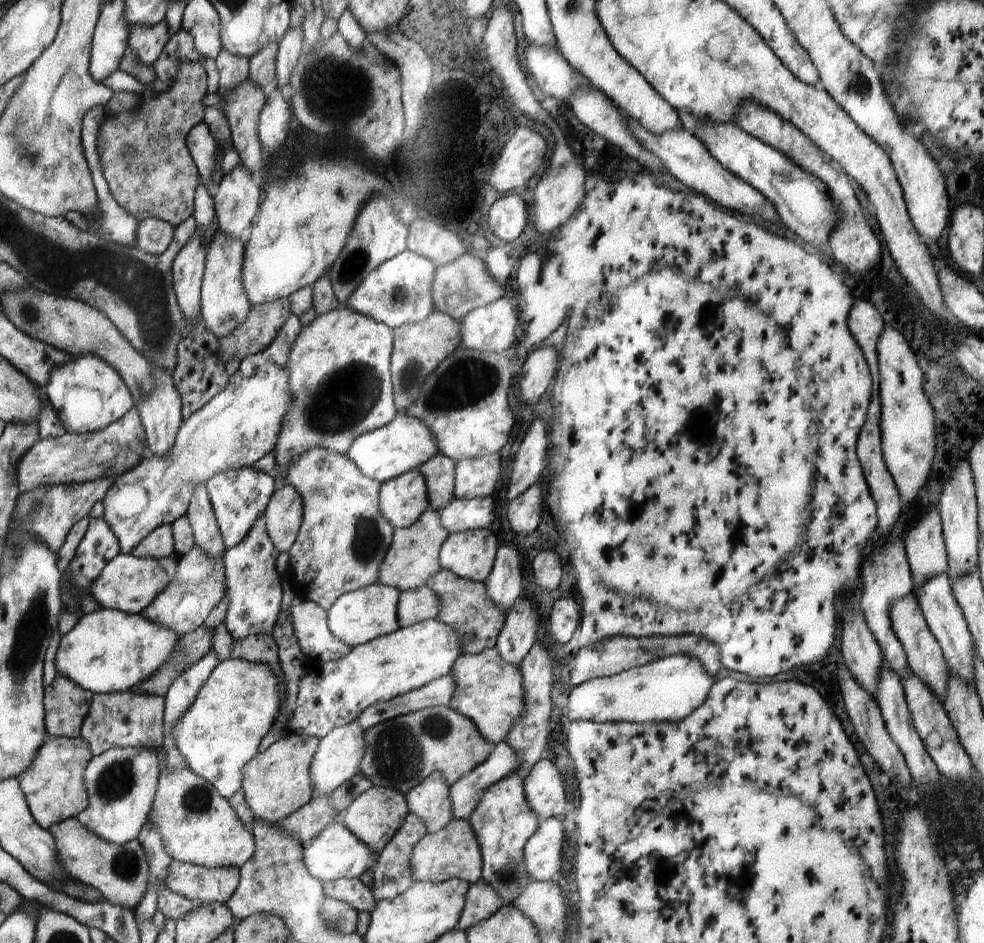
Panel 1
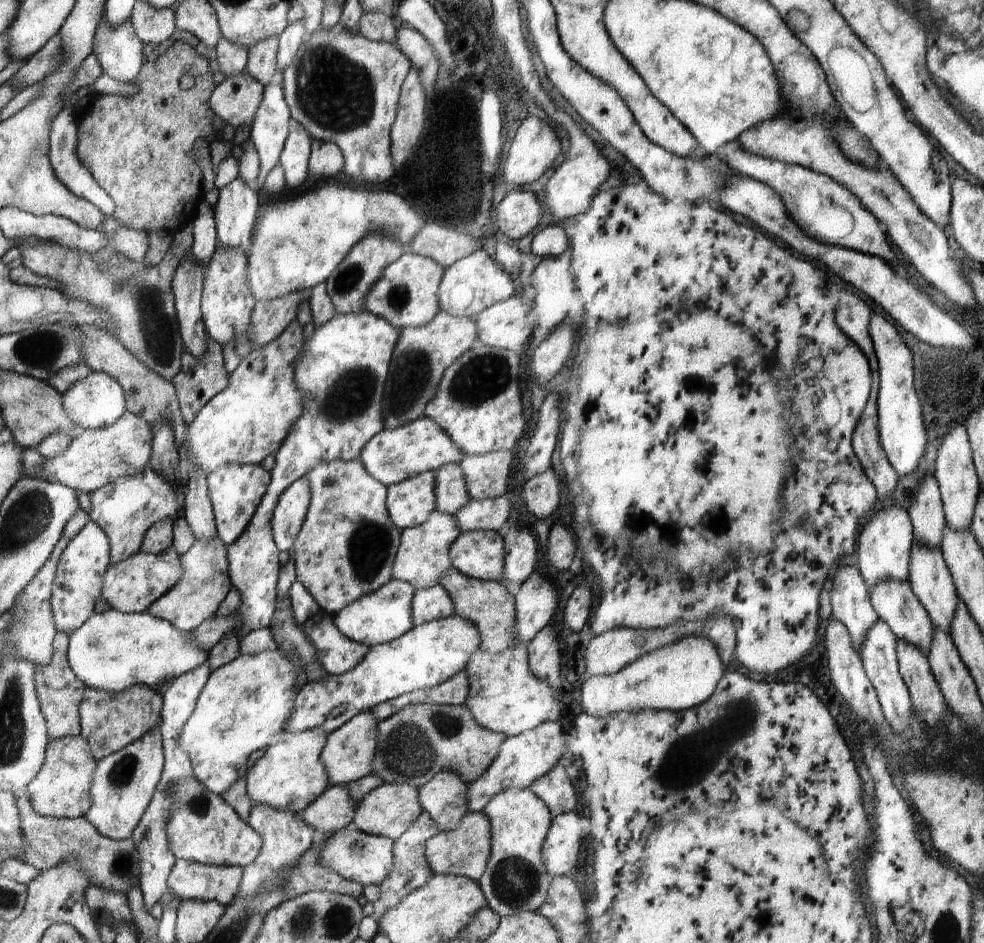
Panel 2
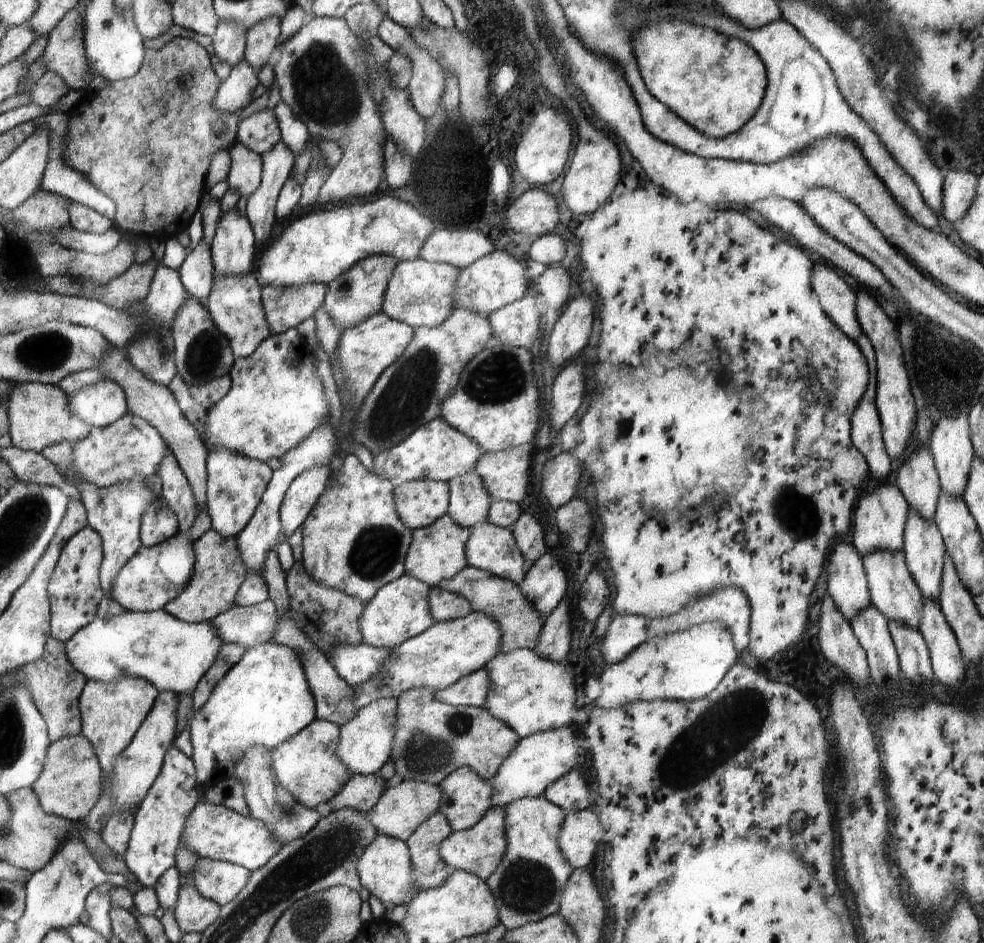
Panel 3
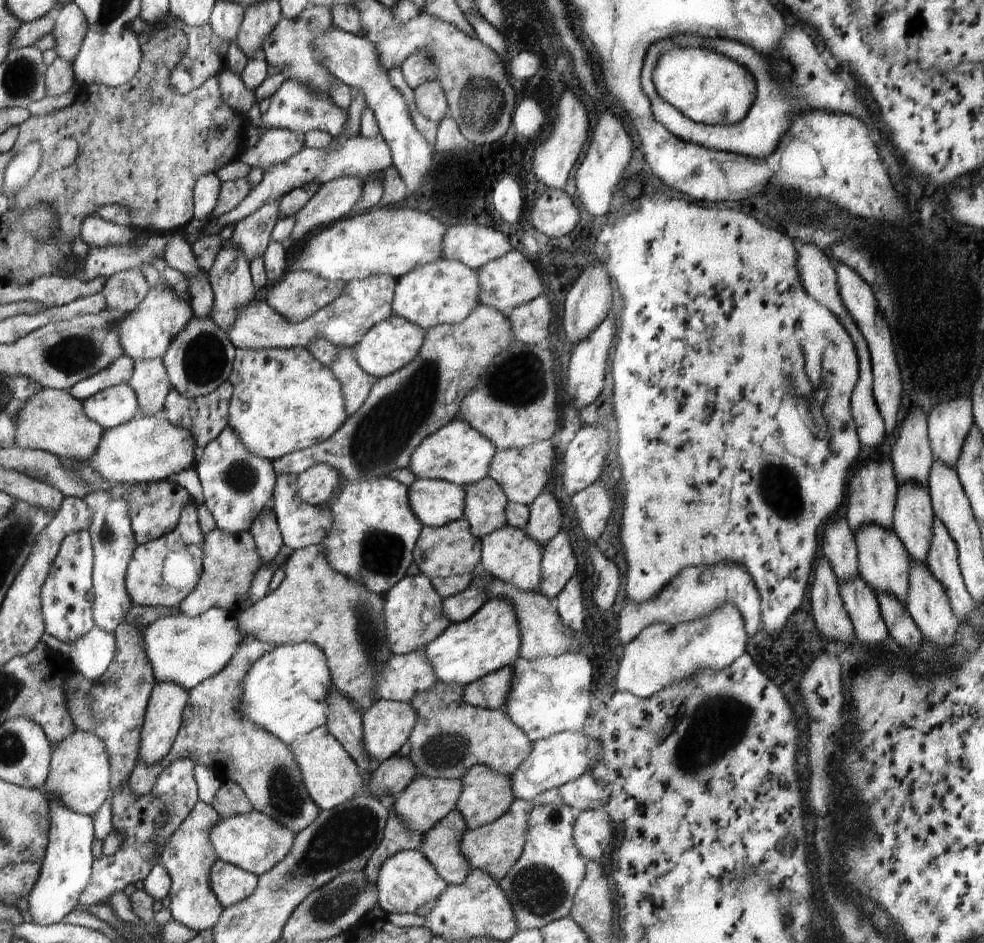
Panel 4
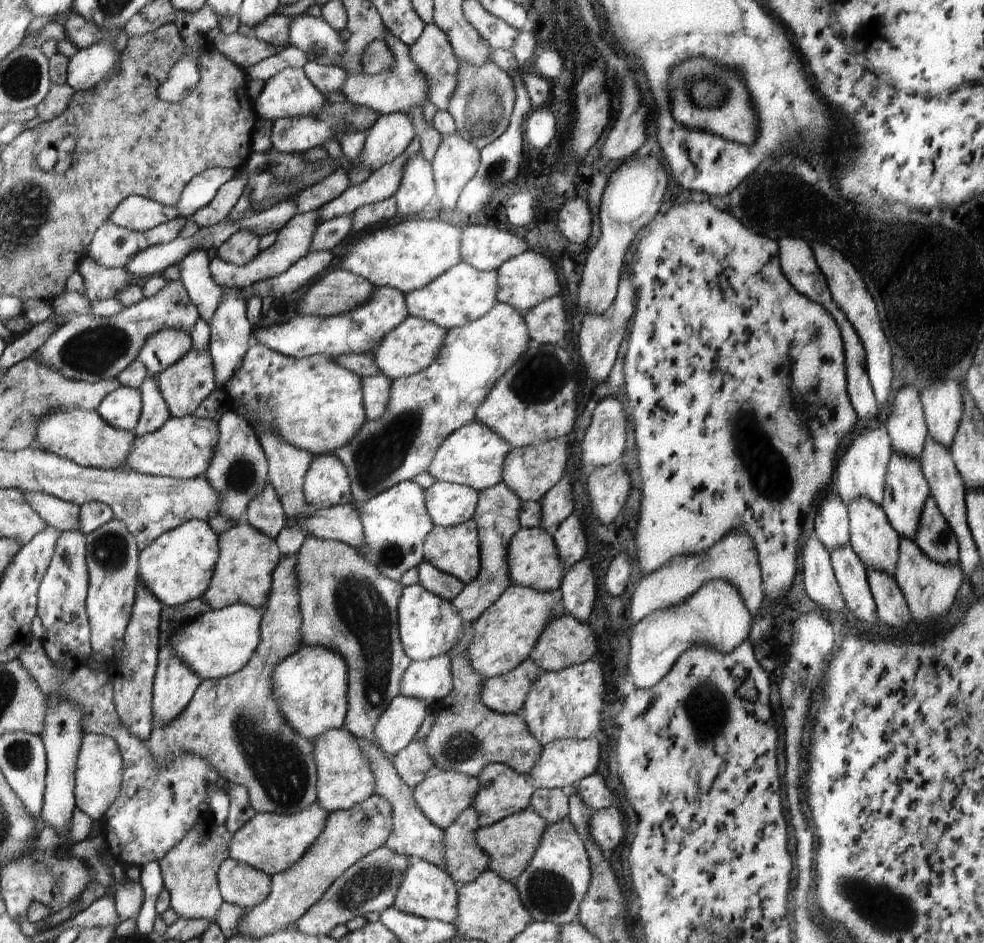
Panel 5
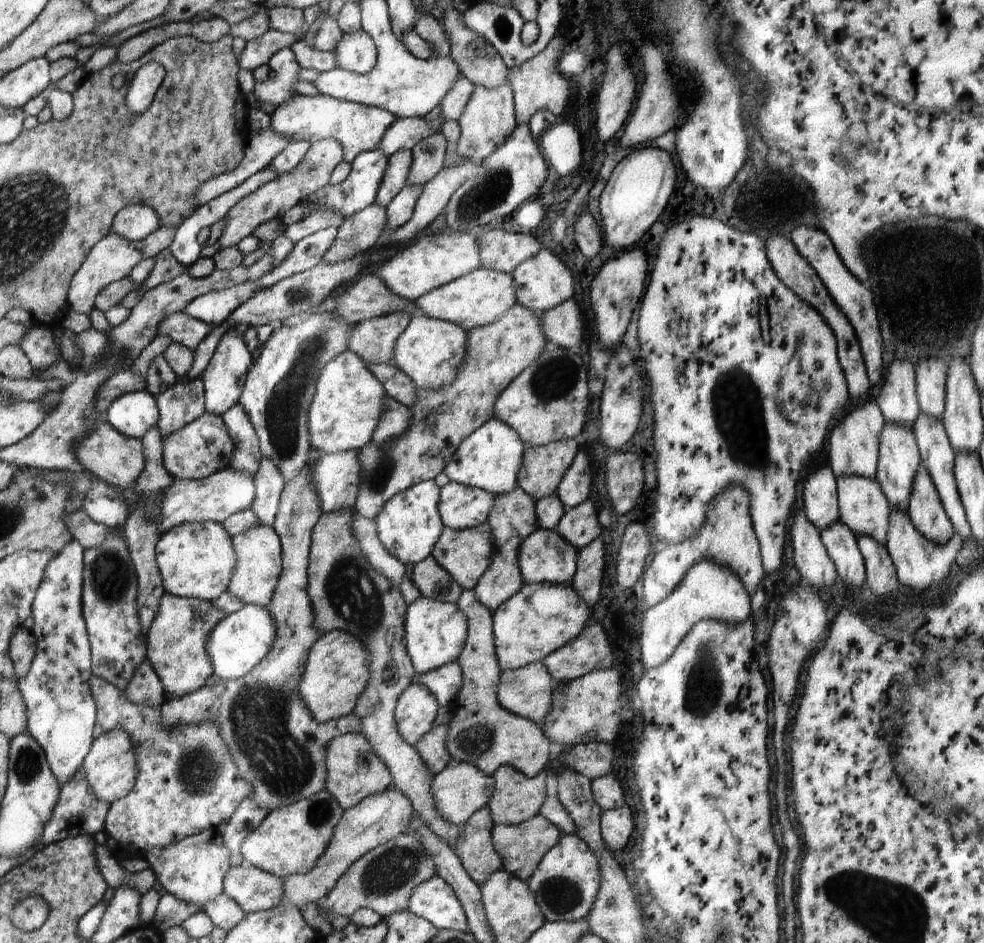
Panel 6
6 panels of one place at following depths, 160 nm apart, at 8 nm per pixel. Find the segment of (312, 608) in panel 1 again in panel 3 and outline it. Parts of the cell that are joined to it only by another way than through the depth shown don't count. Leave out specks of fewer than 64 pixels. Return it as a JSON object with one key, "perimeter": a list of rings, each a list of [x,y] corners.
{"perimeter":[[[337,645],[333,649],[331,662],[352,689],[370,681],[381,672],[381,667],[391,658],[391,651],[385,647],[360,645]]]}

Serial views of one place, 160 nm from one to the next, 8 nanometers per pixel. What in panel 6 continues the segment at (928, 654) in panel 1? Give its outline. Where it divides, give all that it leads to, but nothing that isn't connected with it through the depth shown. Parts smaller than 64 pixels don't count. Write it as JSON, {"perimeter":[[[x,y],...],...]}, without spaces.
{"perimeter":[[[842,475],[836,480],[839,520],[856,535],[871,536],[885,546],[891,506],[880,483],[874,477],[862,475]]]}

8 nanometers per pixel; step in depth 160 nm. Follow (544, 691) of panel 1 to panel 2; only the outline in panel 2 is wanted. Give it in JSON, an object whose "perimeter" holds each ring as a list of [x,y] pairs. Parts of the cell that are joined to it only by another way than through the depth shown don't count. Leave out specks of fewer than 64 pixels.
{"perimeter":[[[554,624],[544,628],[527,644],[527,661],[533,676],[546,684],[560,684],[561,652],[554,634]]]}

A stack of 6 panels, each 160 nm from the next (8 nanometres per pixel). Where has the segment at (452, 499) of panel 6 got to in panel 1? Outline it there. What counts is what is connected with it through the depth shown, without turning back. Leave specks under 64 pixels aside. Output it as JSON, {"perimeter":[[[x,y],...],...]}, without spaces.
{"perimeter":[[[417,469],[380,483],[379,512],[394,530],[412,526],[429,507],[427,480]]]}

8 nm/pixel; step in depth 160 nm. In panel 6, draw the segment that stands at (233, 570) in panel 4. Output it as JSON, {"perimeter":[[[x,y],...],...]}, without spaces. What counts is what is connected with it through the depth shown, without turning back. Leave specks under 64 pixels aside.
{"perimeter":[[[260,524],[250,531],[233,537],[233,547],[237,552],[236,572],[233,572],[233,578],[227,590],[246,605],[267,608],[276,592],[283,570],[282,540],[279,533],[276,533],[271,526]]]}

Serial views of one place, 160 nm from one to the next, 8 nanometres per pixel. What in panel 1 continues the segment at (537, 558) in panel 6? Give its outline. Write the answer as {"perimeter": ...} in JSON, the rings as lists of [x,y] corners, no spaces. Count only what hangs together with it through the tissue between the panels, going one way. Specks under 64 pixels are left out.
{"perimeter":[[[464,530],[449,534],[439,553],[441,569],[458,577],[485,582],[495,567],[498,540],[490,530]]]}

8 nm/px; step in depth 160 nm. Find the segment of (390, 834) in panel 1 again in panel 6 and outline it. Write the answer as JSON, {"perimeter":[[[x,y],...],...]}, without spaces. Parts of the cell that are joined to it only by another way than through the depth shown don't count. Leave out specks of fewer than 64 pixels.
{"perimeter":[[[450,762],[442,772],[434,776],[433,795],[437,809],[441,815],[452,824],[459,825],[467,822],[476,811],[486,807],[496,792],[493,776],[488,776],[476,765],[467,762]]]}

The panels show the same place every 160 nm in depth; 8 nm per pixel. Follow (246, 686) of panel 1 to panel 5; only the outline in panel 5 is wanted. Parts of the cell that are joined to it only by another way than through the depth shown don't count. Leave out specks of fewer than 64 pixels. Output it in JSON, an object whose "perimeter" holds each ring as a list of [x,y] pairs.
{"perimeter":[[[302,645],[273,671],[273,693],[288,724],[300,736],[314,740],[323,732],[344,728],[349,710],[349,666],[338,651],[322,645]]]}

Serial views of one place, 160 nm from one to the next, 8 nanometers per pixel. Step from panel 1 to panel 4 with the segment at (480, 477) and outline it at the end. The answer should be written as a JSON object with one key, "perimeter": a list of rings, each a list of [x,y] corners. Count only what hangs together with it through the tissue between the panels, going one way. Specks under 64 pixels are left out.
{"perimeter":[[[543,440],[531,444],[528,448],[509,448],[498,451],[490,468],[490,474],[507,493],[511,503],[522,503],[530,506],[535,502],[534,498],[542,492],[542,488],[548,484],[552,472],[554,472],[554,456],[556,456],[556,442]]]}

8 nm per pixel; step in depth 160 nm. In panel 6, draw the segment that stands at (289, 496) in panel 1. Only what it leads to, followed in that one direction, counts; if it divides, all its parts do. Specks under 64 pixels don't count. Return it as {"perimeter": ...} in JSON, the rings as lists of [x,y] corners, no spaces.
{"perimeter":[[[355,450],[336,451],[319,459],[311,477],[321,500],[321,514],[356,504],[362,470],[359,452]]]}

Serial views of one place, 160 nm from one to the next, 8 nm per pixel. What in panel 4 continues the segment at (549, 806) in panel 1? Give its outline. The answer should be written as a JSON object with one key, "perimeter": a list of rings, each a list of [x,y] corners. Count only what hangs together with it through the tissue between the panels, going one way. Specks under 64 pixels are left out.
{"perimeter":[[[592,775],[580,776],[579,779],[563,784],[558,788],[564,804],[582,811],[599,809],[602,805],[598,800],[598,788],[596,782],[592,780]]]}

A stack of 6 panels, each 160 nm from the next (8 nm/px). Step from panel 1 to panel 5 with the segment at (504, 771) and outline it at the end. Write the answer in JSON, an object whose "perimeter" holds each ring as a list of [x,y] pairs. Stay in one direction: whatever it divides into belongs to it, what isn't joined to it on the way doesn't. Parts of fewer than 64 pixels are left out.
{"perimeter":[[[597,737],[587,739],[558,739],[543,745],[543,752],[539,764],[528,774],[533,778],[538,789],[573,789],[580,779],[596,773],[598,766]]]}

